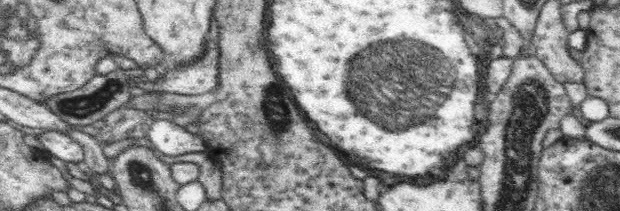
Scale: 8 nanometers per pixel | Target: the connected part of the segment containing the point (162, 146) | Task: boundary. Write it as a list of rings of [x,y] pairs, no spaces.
[[[170,120],[156,121],[146,137],[159,152],[166,156],[176,157],[208,151],[206,142],[200,134],[194,134]]]

